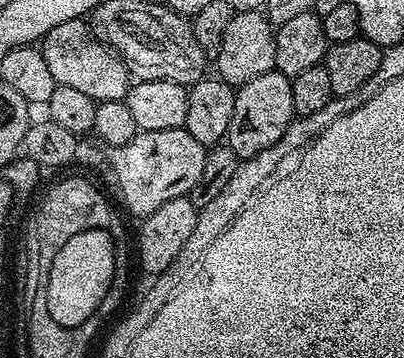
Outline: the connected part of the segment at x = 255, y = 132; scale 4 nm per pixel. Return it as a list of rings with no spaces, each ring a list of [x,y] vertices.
[[[269,70],[264,76],[256,76],[256,80],[248,80],[243,86],[237,87],[232,108],[232,120],[228,123],[228,132],[224,139],[225,145],[236,152],[239,160],[256,156],[256,152],[264,152],[264,148],[272,148],[280,136],[288,128],[288,124],[296,117],[292,104],[292,81],[278,73],[277,70]]]

